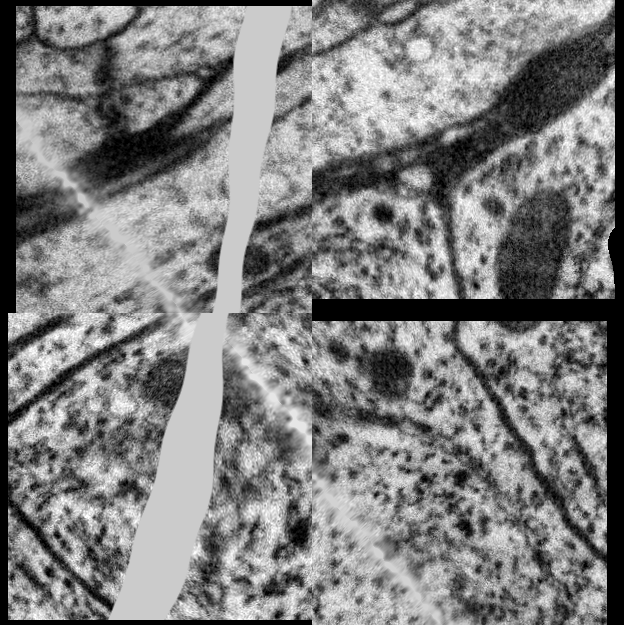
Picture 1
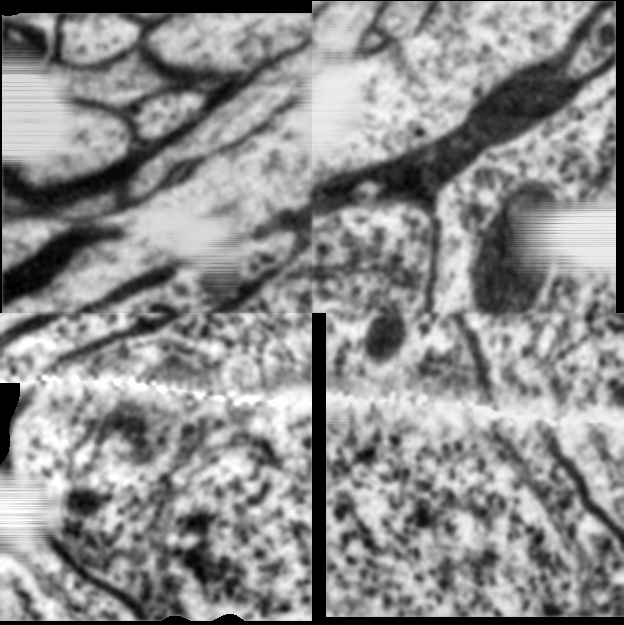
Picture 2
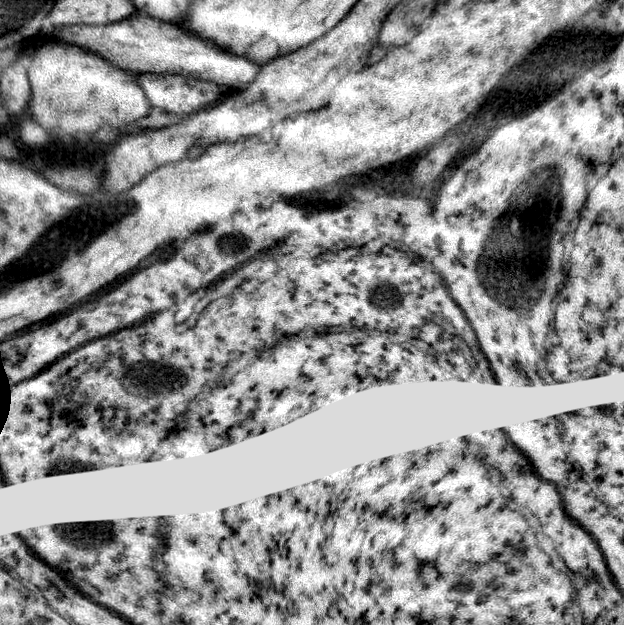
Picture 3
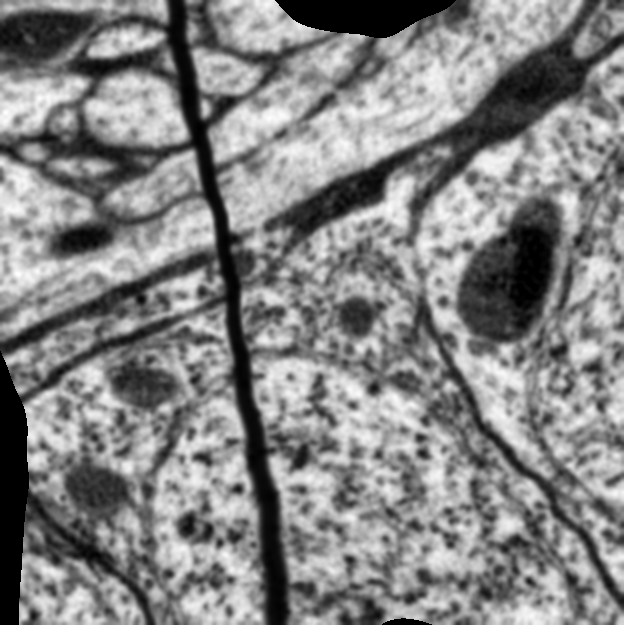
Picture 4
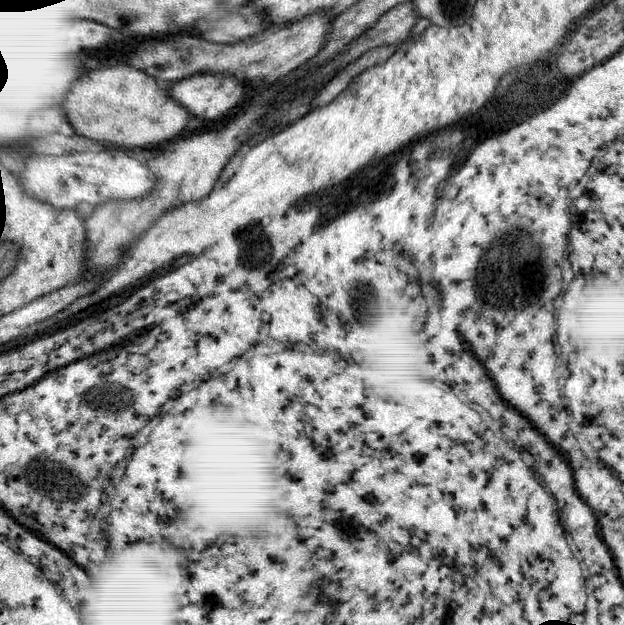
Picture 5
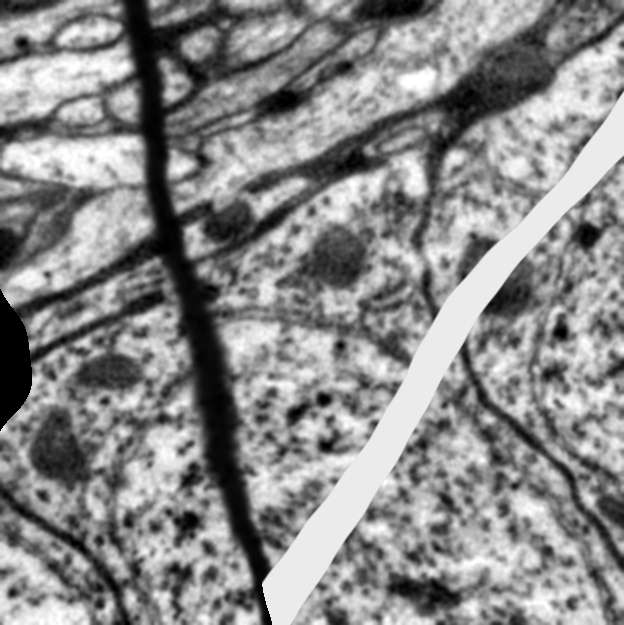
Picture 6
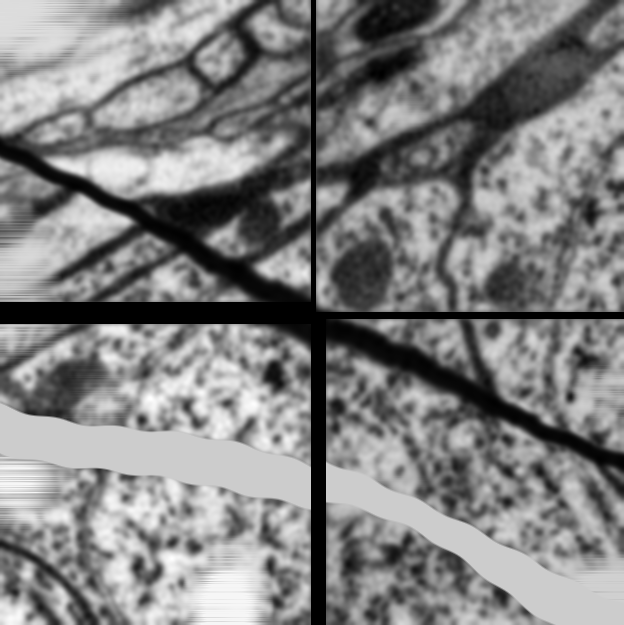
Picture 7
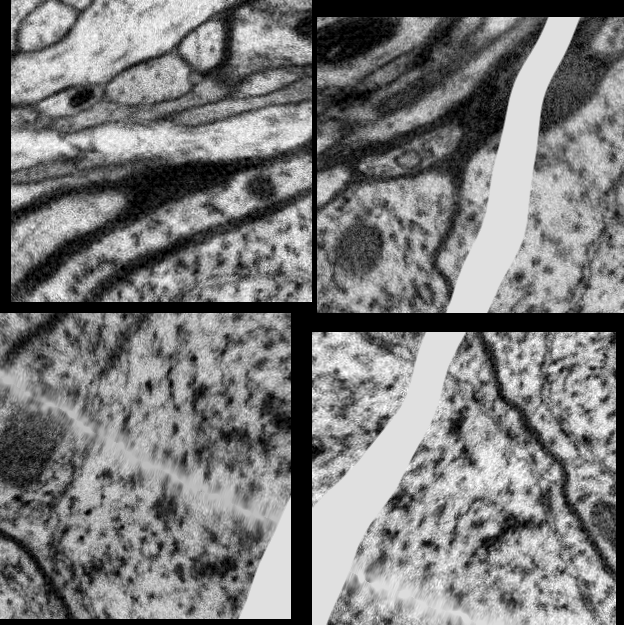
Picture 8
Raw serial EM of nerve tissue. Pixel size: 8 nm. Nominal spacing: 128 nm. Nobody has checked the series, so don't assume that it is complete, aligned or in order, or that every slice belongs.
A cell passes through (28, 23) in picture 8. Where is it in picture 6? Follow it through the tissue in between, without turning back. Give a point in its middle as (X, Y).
(95, 31)

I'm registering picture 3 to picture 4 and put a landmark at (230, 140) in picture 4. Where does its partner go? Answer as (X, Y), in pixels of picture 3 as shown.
(237, 122)

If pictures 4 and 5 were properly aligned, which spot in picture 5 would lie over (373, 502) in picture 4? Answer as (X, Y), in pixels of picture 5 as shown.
(409, 491)

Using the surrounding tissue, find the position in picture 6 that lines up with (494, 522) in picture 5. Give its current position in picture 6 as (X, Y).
(488, 539)

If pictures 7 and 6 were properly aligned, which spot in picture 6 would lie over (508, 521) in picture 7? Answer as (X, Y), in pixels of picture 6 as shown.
(483, 562)

